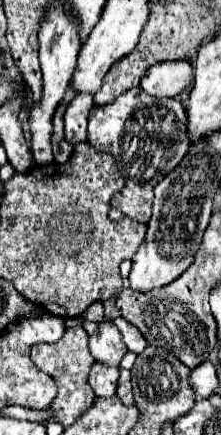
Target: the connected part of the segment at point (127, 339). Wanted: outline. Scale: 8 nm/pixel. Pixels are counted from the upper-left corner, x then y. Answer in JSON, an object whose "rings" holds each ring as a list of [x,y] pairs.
{"rings":[[[117,317],[117,319],[115,319],[115,325],[119,327],[121,337],[123,337],[123,343],[125,343],[125,347],[127,347],[131,353],[139,355],[139,353],[147,347],[147,341],[145,341],[145,337],[139,333],[139,329],[133,327],[131,323],[127,323],[123,317]]]}

